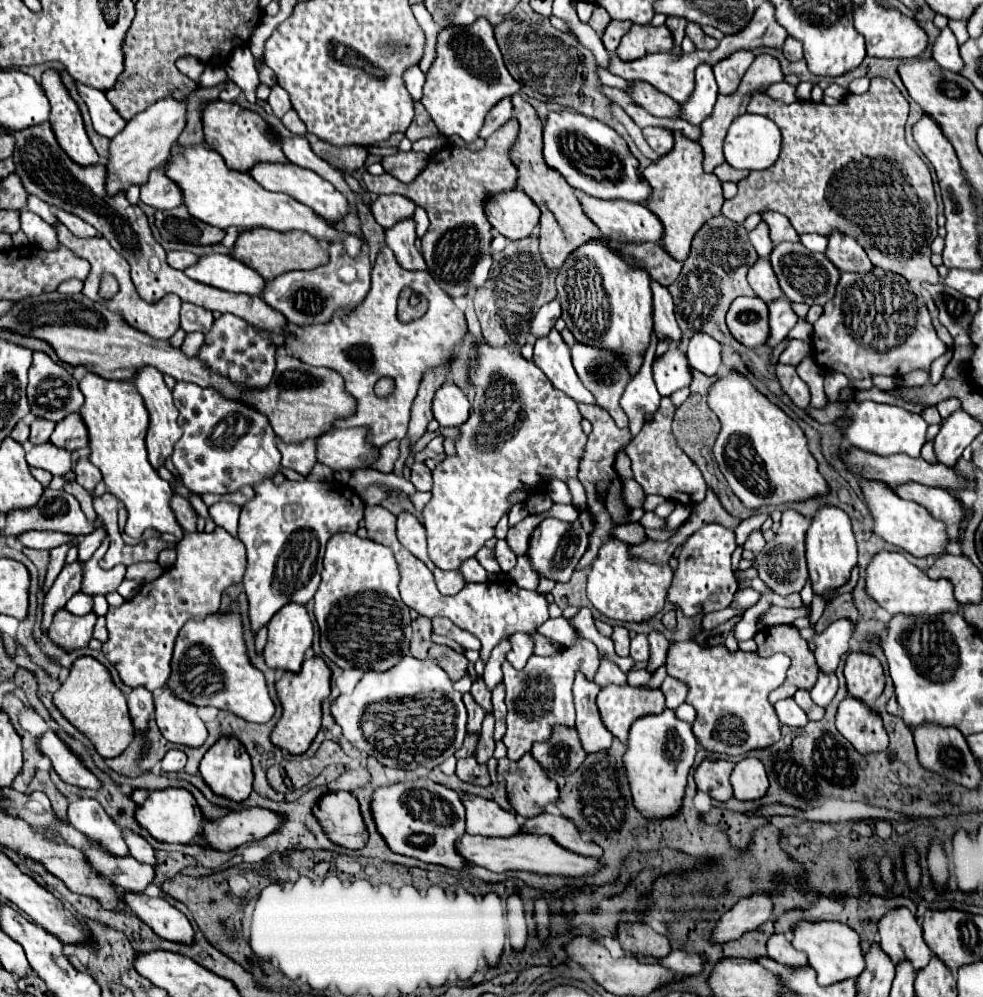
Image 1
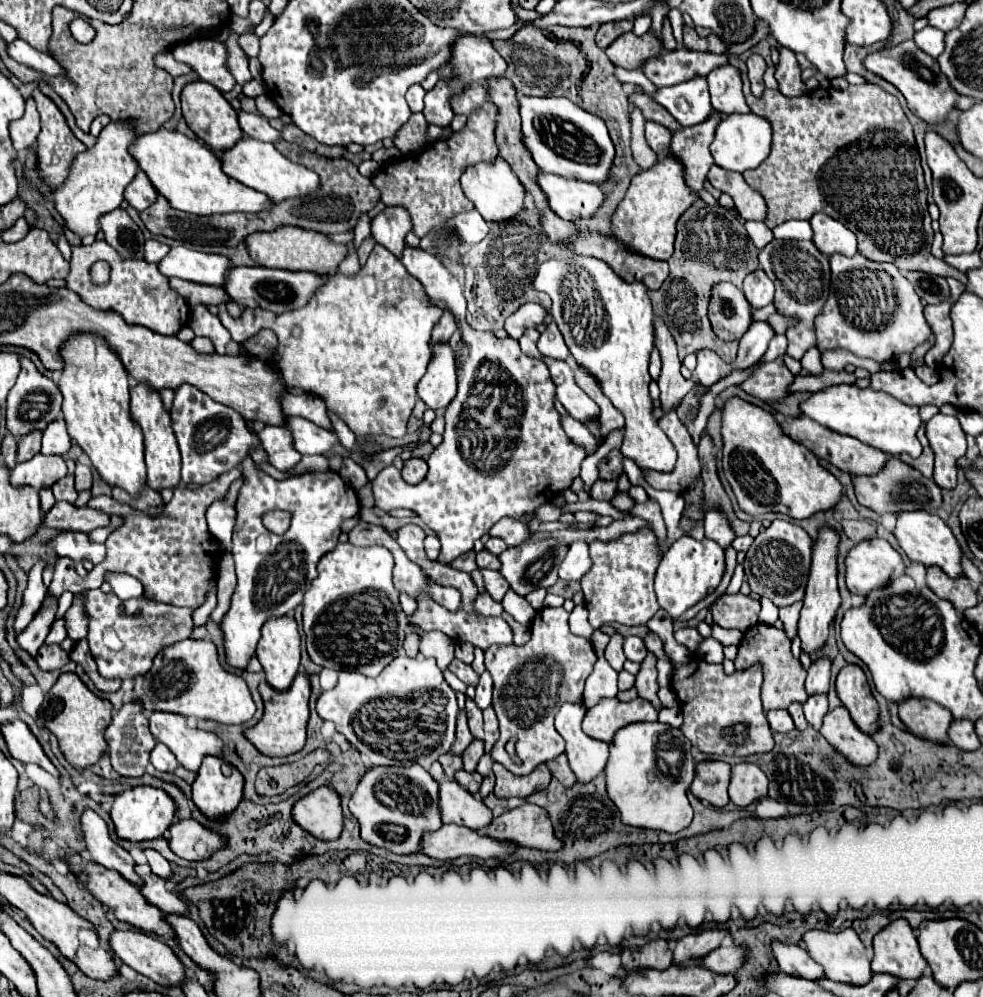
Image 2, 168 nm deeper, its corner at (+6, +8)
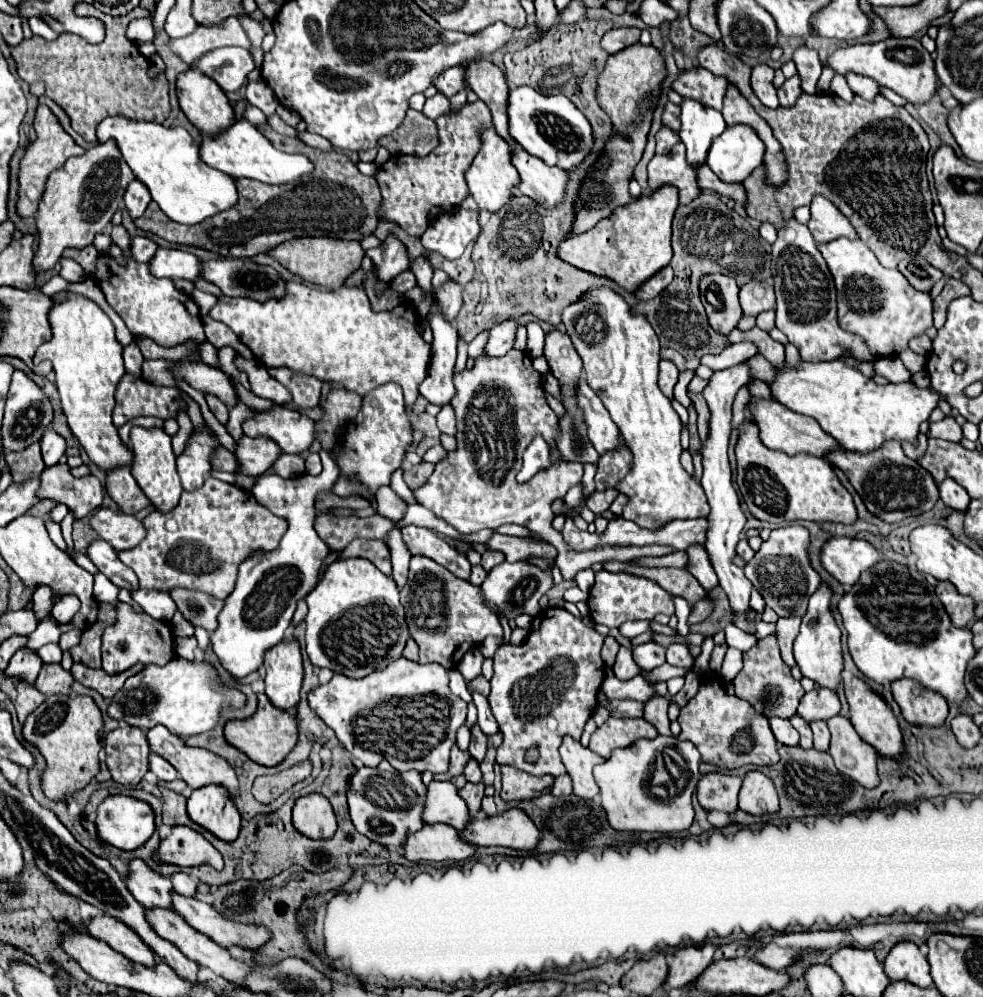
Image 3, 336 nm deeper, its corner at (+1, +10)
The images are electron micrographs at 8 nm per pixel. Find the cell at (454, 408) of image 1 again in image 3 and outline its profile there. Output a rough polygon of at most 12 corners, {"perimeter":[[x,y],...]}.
{"perimeter":[[431,308],[431,364],[419,392],[443,406],[455,396],[457,328]]}

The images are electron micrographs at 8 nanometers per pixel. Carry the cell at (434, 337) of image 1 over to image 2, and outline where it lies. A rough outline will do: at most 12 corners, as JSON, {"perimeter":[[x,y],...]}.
{"perimeter":[[376,244],[278,336],[290,388],[358,438],[404,438],[444,310]]}

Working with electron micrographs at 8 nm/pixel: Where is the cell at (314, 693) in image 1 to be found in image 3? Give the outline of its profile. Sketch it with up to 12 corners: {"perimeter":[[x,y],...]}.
{"perimeter":[[265,694],[257,712],[229,720],[227,744],[277,766],[297,744],[297,718]]}

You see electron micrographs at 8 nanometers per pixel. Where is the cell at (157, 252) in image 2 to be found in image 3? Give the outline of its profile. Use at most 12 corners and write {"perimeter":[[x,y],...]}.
{"perimeter":[[135,236],[129,254],[137,262],[149,262],[155,254],[153,240]]}

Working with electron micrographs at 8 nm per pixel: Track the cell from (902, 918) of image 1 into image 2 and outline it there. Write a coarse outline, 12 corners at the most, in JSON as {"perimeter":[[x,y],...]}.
{"perimeter":[[898,918],[874,936],[872,970],[926,972],[914,928]]}

